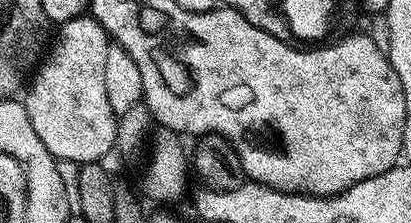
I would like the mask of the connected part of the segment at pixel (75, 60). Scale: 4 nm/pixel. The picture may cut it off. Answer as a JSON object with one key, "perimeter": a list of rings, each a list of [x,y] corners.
{"perimeter":[[[90,16],[62,23],[58,30],[55,47],[53,42],[25,90],[29,124],[56,160],[98,162],[117,146],[117,115],[105,90],[105,62],[112,43],[101,24]]]}

